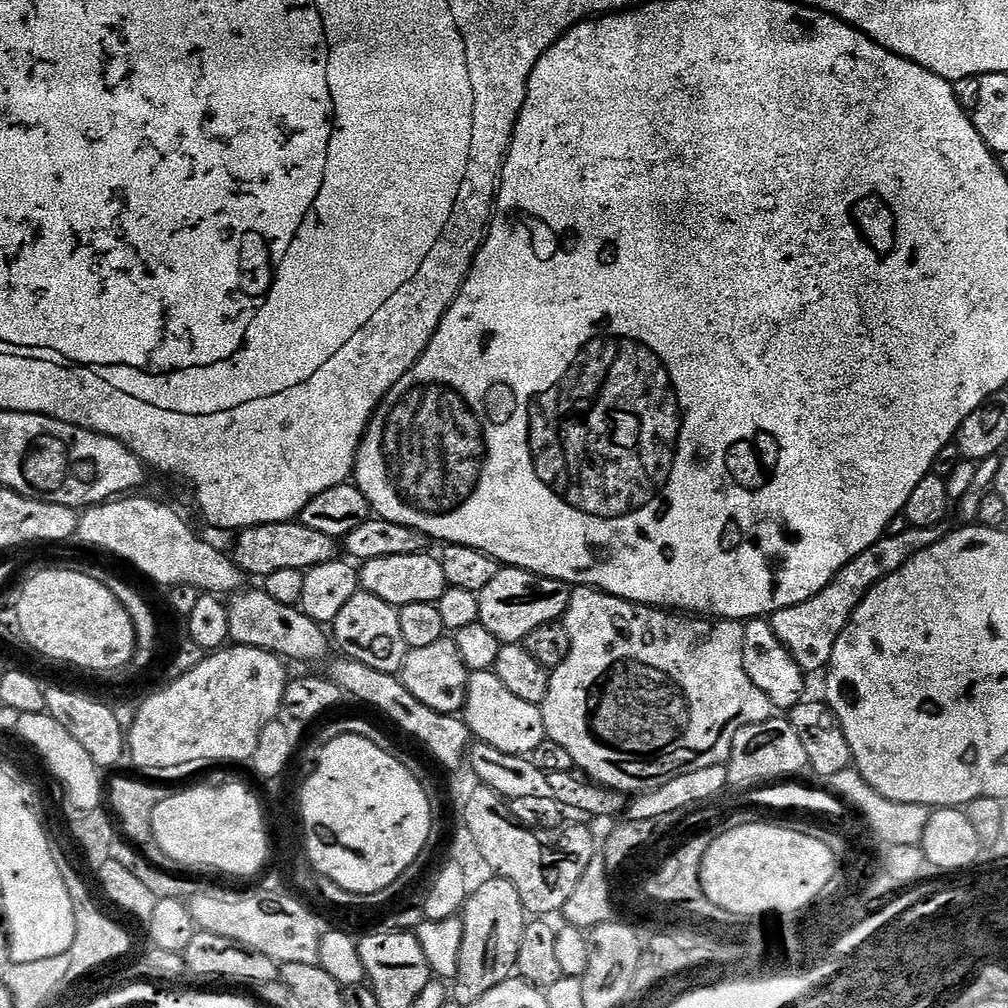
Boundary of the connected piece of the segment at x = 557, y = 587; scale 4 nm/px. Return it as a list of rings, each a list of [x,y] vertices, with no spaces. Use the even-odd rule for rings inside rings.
[[[501,567],[500,573],[479,592],[479,623],[500,639],[501,645],[518,644],[525,640],[530,630],[543,624],[557,623],[570,606],[572,588],[566,582],[536,576],[521,568]]]

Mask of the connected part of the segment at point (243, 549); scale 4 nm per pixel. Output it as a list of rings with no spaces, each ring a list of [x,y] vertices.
[[[299,521],[286,523],[260,524],[258,527],[243,529],[237,536],[235,550],[232,557],[241,569],[252,577],[263,578],[277,570],[298,569],[307,571],[309,568],[328,563],[337,559],[340,546],[333,536],[311,530]]]

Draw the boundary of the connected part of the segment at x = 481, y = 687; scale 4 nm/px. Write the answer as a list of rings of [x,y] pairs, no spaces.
[[[492,670],[469,675],[468,701],[462,709],[462,719],[477,741],[489,744],[506,755],[527,757],[546,739],[541,705],[522,702],[522,698],[510,694]]]

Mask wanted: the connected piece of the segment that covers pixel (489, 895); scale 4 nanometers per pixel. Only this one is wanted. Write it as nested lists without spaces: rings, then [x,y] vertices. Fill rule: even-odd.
[[[503,878],[491,879],[492,880],[486,881],[480,889],[477,887],[475,891],[471,893],[467,904],[465,904],[462,909],[464,942],[462,944],[462,954],[460,955],[458,981],[460,980],[461,990],[469,992],[472,998],[484,996],[516,972],[516,959],[522,946],[522,936],[526,923],[524,903],[515,886],[510,883],[509,880]]]

